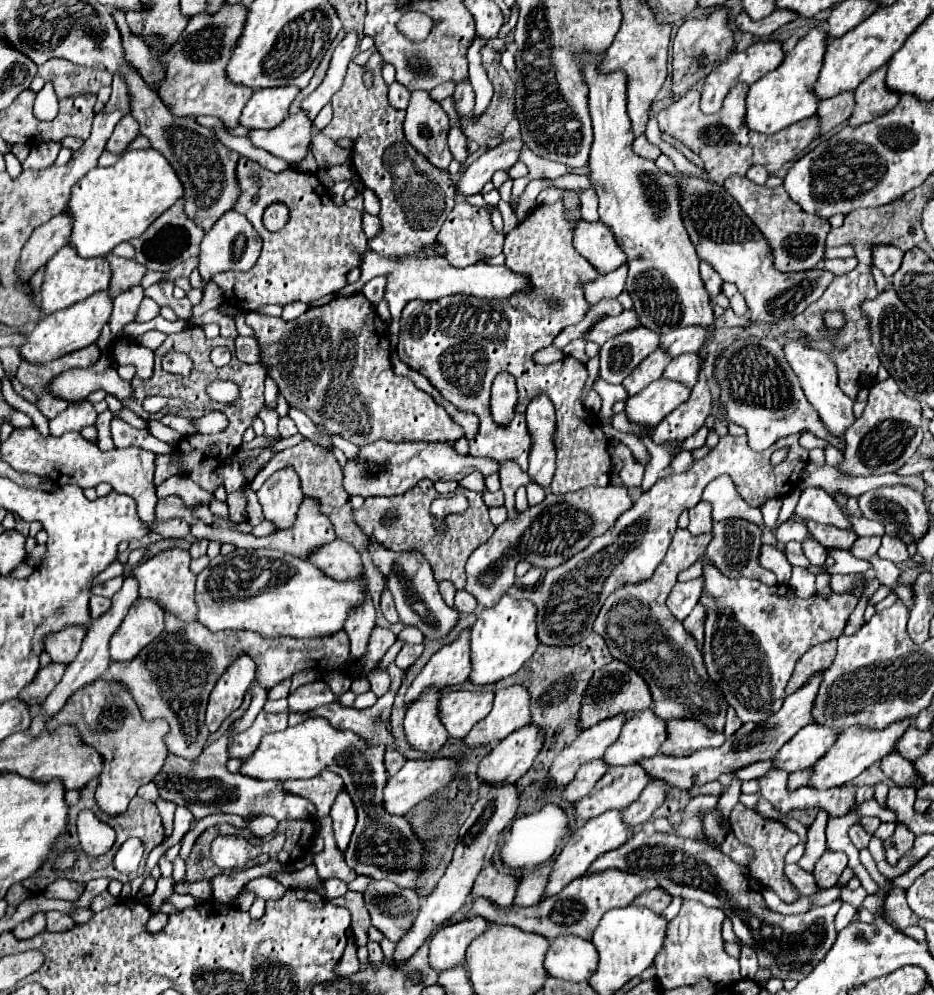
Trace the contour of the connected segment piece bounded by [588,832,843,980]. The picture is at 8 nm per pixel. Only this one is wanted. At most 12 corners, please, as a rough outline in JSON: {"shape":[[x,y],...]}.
{"shape":[[634,832],[588,874],[658,878],[730,914],[776,978],[806,978],[843,902],[782,916],[748,868],[696,838]]}

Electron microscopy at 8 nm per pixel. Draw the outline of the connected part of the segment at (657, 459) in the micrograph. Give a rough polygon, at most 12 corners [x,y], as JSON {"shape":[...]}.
{"shape":[[642,441],[650,454],[642,489],[647,491],[670,464],[670,448]]}

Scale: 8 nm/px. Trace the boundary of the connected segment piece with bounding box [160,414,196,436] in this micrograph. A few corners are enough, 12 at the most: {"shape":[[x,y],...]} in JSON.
{"shape":[[164,414],[160,422],[174,428],[182,436],[190,436],[196,430],[192,420]]}

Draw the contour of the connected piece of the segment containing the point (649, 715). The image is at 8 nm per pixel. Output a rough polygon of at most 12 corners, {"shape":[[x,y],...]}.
{"shape":[[652,710],[628,716],[604,752],[608,766],[658,754],[664,720]]}

